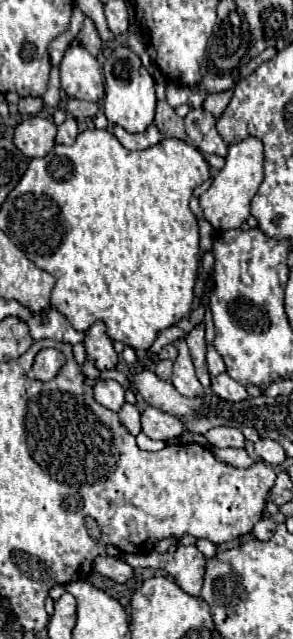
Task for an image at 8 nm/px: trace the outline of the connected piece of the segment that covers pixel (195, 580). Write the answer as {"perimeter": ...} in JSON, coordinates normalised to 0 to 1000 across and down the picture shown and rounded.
{"perimeter":[[[608,856],[601,865],[505,865],[498,869],[498,887],[546,887],[567,897],[580,897],[608,919],[655,931],[655,934],[683,934],[683,922],[689,922],[689,906],[696,906],[696,869],[662,856]]]}

